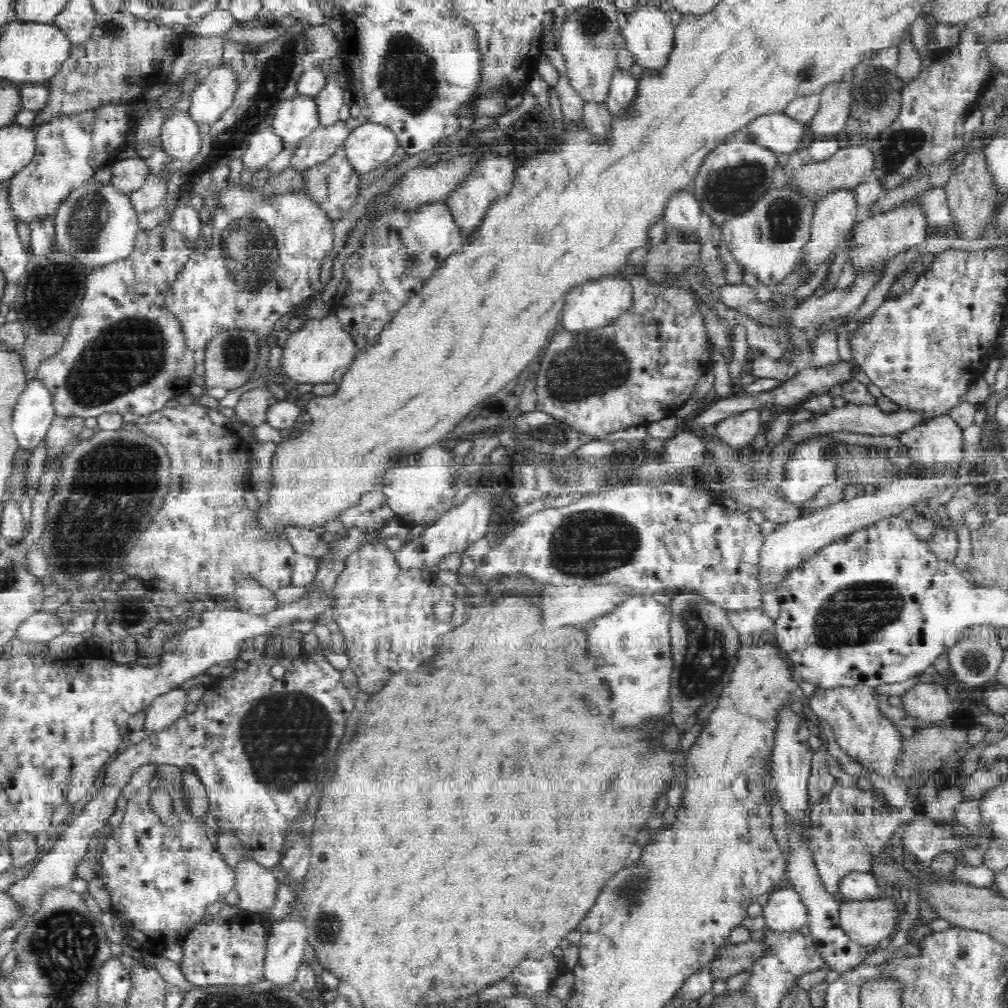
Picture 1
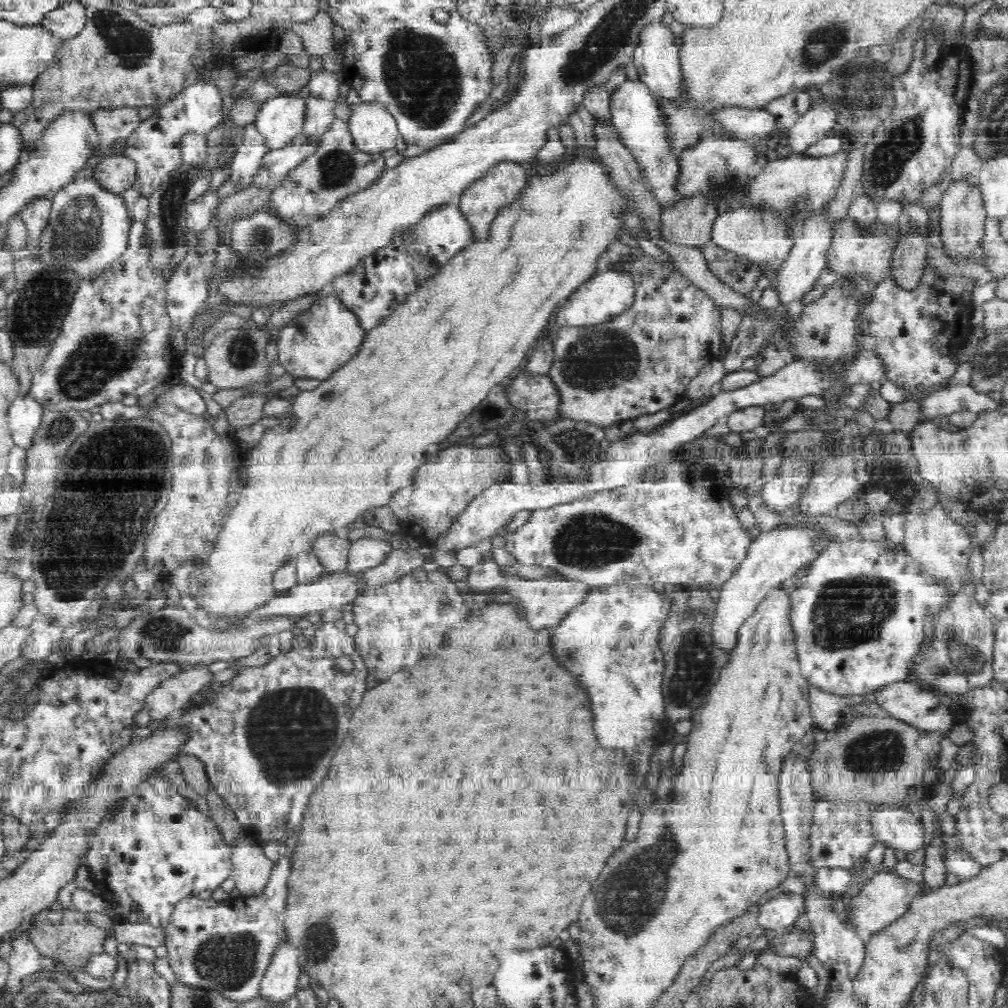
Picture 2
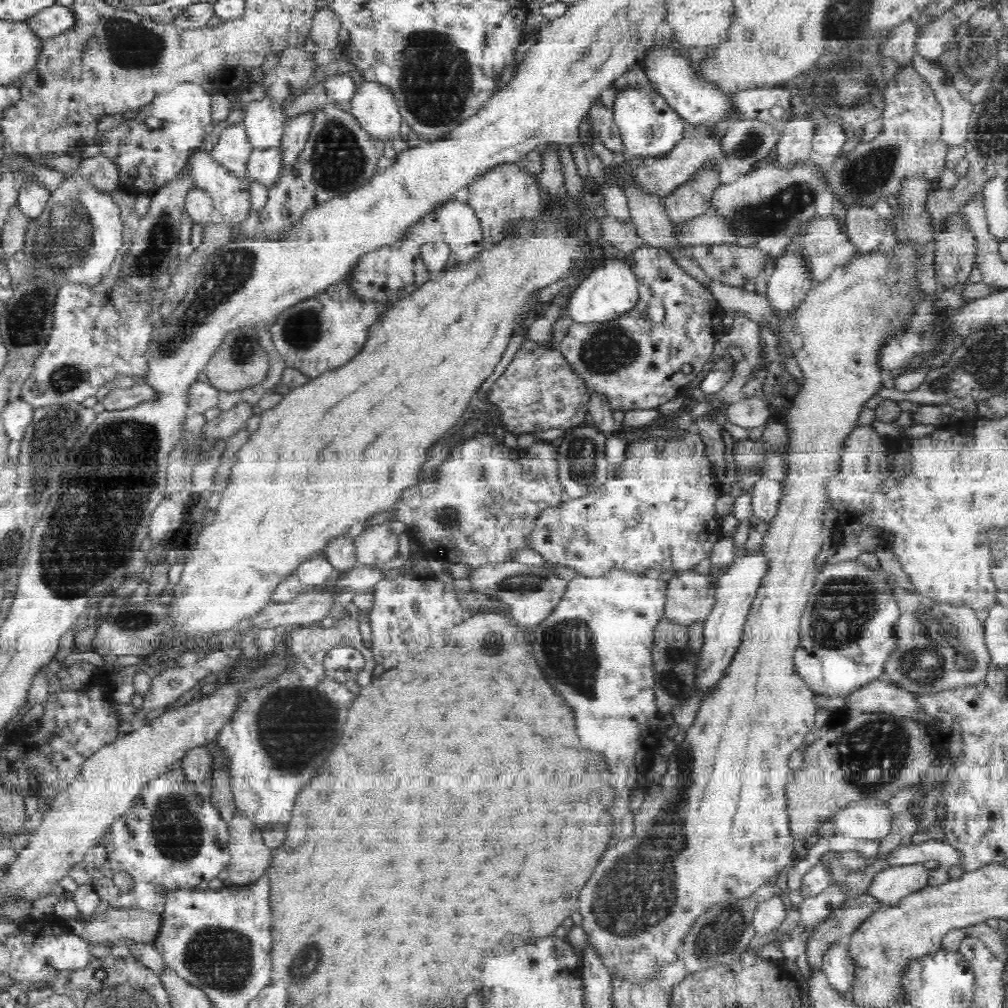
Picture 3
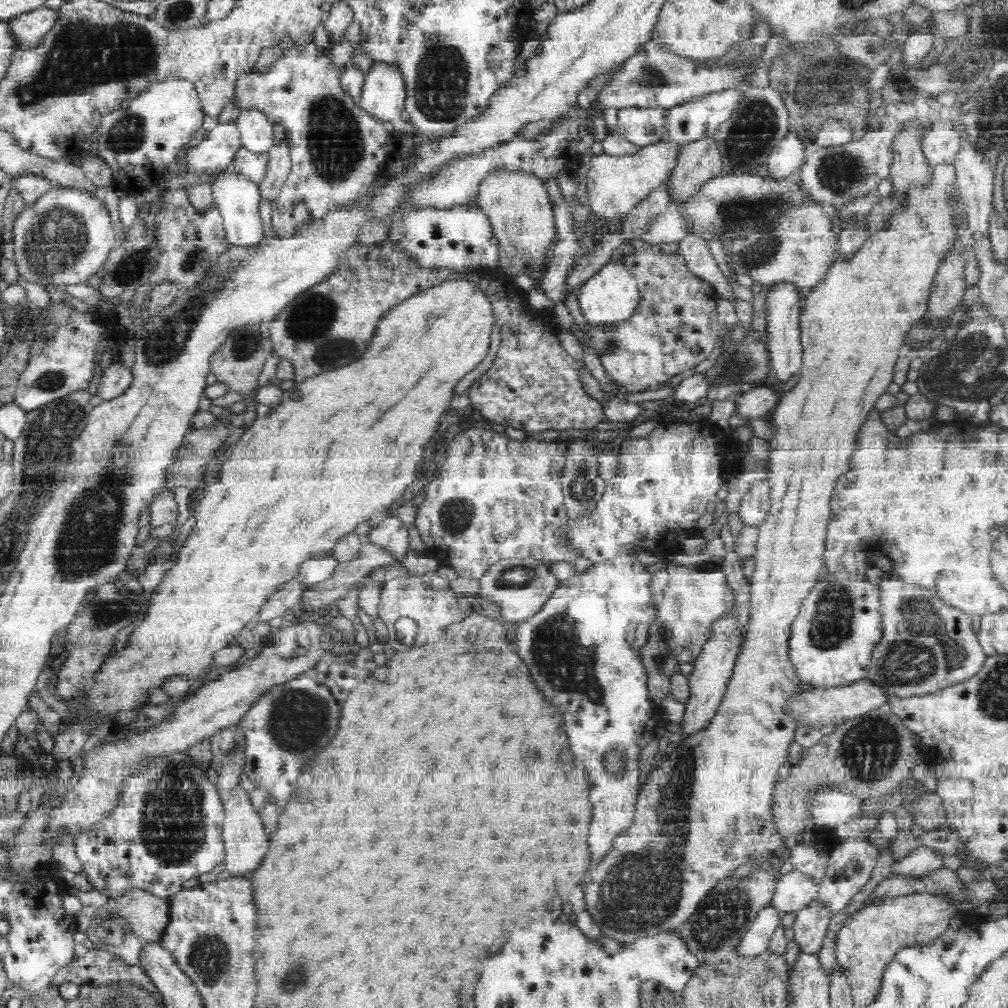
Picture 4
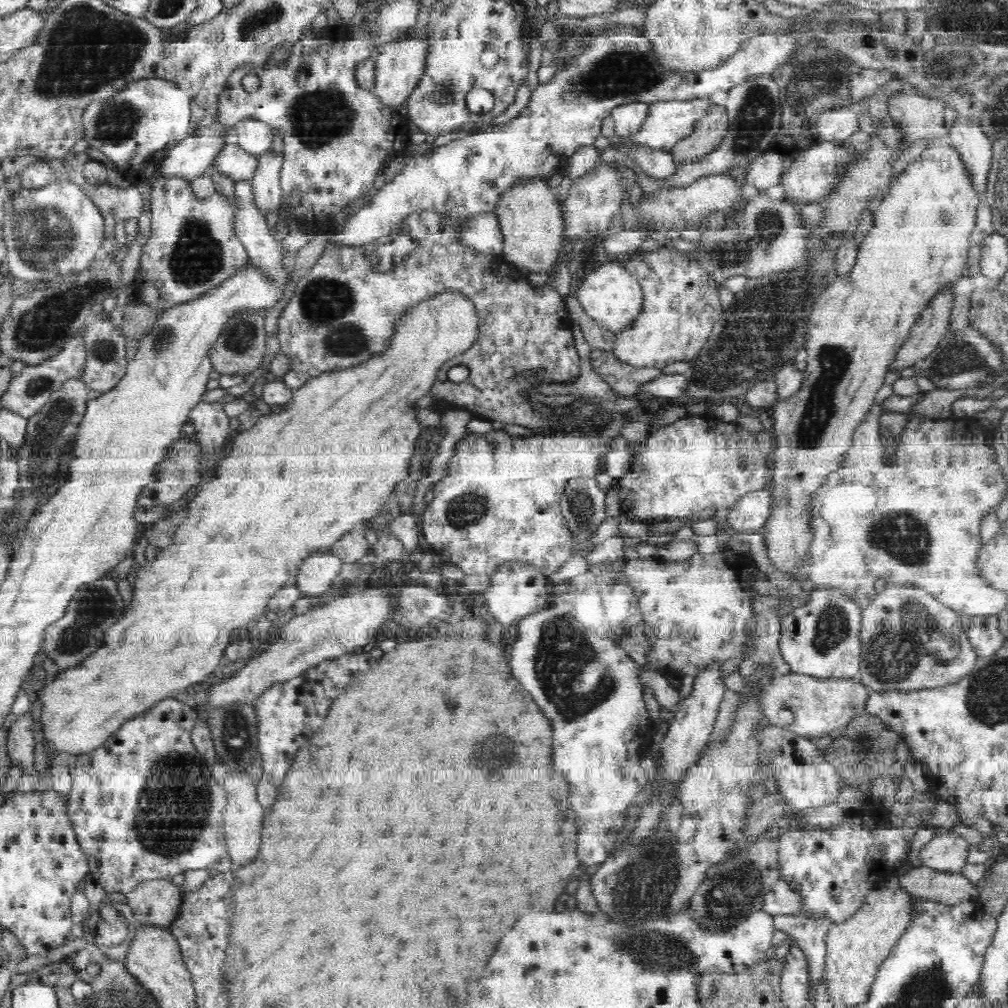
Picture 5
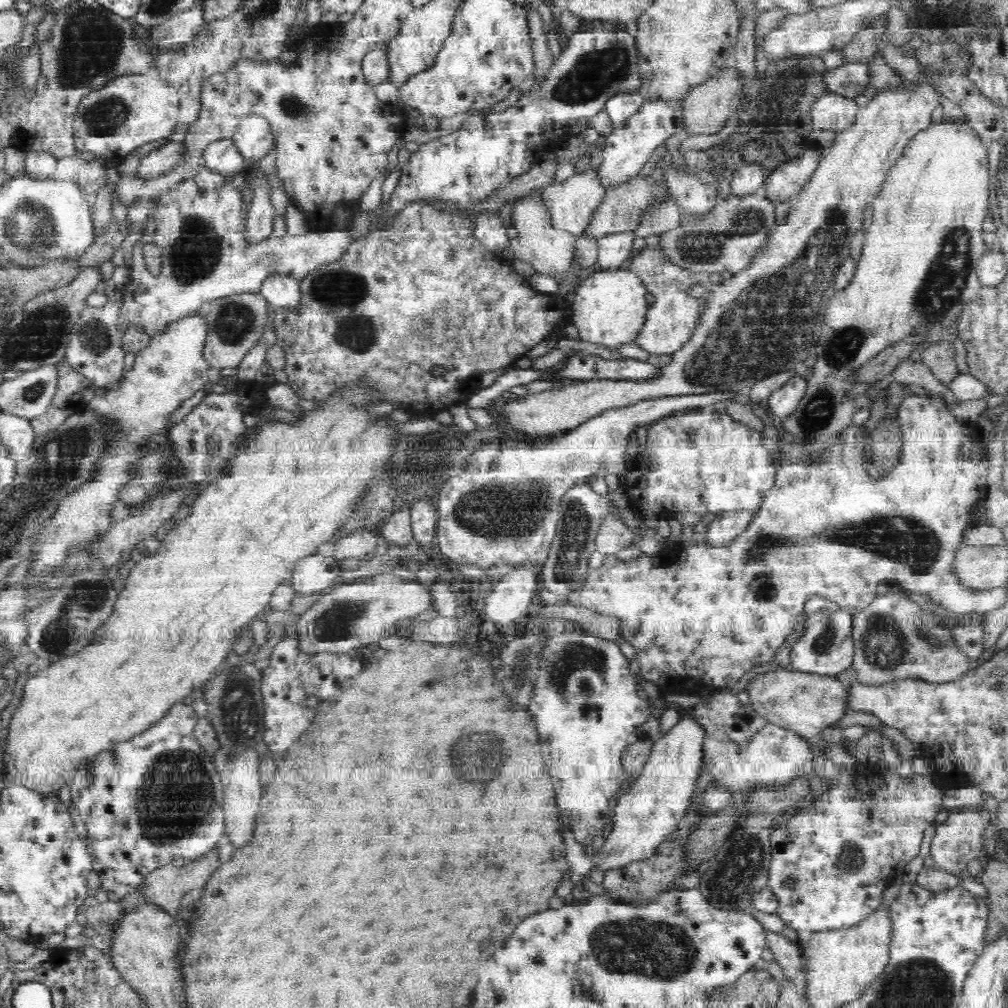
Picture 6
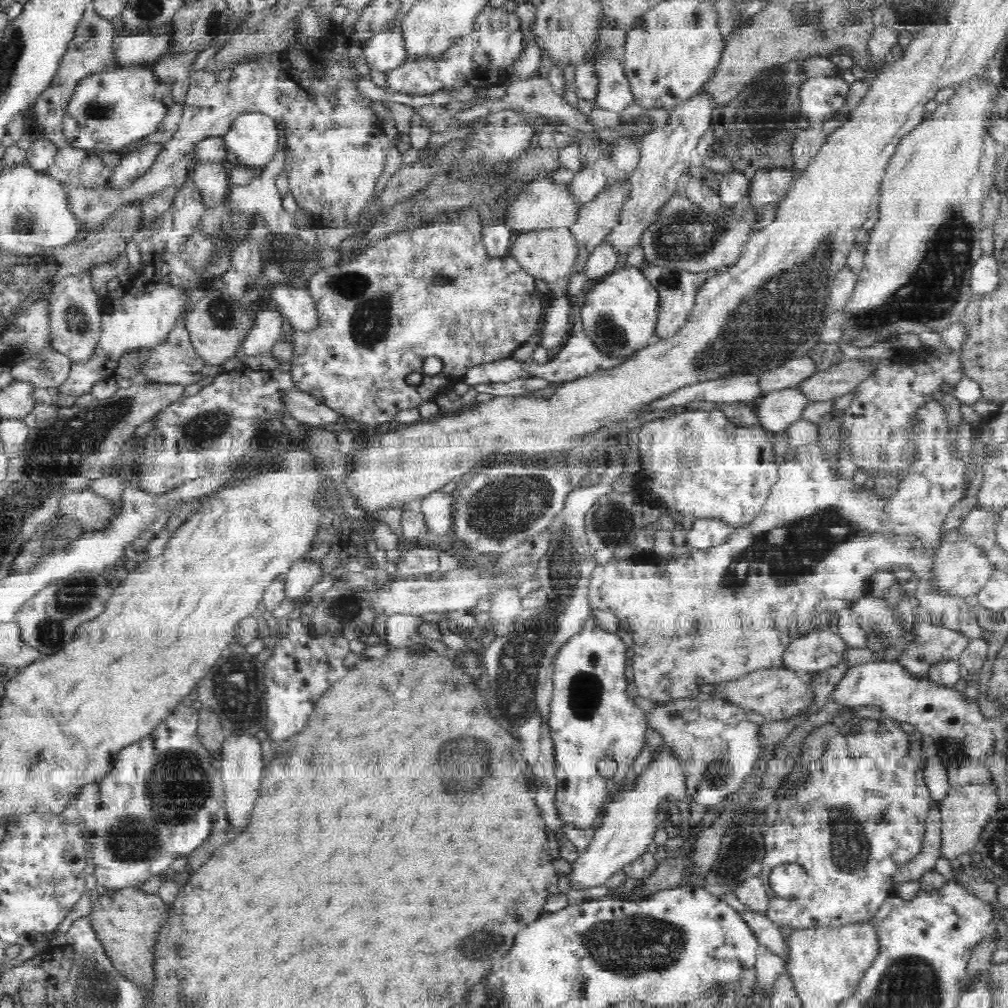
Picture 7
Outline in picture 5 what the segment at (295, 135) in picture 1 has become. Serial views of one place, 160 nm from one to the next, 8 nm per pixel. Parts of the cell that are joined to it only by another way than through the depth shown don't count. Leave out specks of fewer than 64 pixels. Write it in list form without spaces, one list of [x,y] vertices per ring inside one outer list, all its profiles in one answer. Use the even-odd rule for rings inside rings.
[[[247,118],[234,128],[232,139],[240,149],[257,158],[271,151],[275,135],[273,127],[268,123],[260,119]]]

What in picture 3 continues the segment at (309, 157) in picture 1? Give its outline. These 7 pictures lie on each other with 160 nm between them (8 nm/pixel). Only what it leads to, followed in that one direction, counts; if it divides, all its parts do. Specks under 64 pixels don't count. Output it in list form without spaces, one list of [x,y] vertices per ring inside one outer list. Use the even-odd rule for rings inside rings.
[[[280,148],[253,149],[245,163],[245,178],[250,182],[258,182],[270,187],[279,176],[281,163]]]

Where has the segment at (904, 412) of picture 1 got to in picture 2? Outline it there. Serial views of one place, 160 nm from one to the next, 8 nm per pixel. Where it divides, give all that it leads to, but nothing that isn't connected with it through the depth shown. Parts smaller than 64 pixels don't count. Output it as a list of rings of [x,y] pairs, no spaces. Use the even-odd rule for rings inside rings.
[[[948,385],[935,389],[931,395],[921,401],[923,415],[931,420],[937,415],[949,415],[961,410],[972,412],[994,412],[1000,408],[1000,403],[987,394],[979,393],[970,385]]]

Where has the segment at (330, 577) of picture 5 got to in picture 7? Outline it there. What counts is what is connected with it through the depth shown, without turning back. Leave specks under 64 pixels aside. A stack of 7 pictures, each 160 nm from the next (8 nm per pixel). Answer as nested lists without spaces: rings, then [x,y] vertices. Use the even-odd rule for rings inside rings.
[[[304,558],[295,561],[284,575],[282,600],[296,600],[302,597],[312,585],[327,577],[326,574],[321,574],[318,562]]]

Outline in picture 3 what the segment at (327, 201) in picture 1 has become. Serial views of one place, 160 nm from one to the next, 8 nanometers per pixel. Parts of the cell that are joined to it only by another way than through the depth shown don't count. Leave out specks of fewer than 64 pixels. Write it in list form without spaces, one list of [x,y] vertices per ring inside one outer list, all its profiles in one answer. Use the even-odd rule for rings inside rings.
[[[327,101],[308,113],[312,122],[297,164],[270,187],[268,201],[259,212],[260,234],[265,238],[284,236],[310,210],[358,190],[379,172],[377,164],[384,156],[385,142],[372,137],[360,126],[359,119],[351,110],[342,110],[336,101]]]

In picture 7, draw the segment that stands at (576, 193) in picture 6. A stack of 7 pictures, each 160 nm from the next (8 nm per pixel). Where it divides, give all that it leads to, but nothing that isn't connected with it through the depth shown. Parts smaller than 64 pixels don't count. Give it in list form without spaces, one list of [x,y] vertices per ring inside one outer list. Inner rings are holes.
[[[548,177],[528,182],[516,199],[506,204],[508,206],[502,218],[502,225],[518,233],[528,233],[536,229],[568,227],[576,218],[579,210],[570,199],[566,185],[557,185]]]

